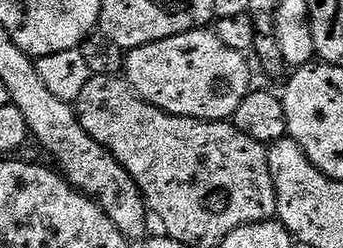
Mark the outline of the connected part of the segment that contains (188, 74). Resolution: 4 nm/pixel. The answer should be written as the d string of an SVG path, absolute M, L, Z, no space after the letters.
M202 28L128 51L124 55L123 74L137 97L150 102L164 114L198 118L204 122L223 122L232 119L239 104L243 104L243 100L251 92L249 62L245 58L248 57L242 51L227 48L227 44L223 44L223 40L219 40L219 36L212 29Z

